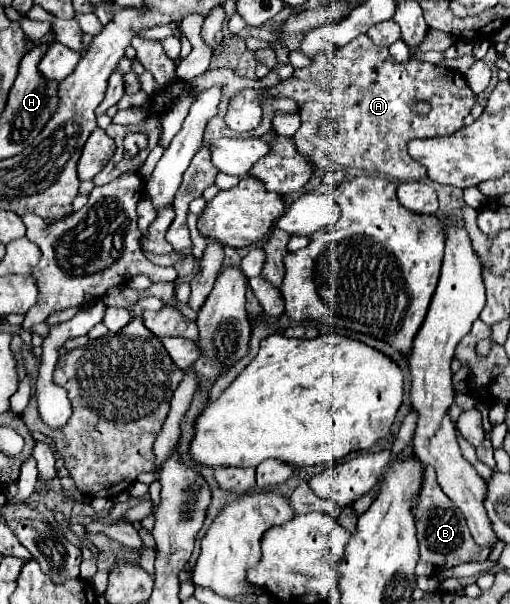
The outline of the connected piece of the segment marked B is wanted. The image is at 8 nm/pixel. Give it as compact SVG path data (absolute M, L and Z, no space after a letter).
M426 466L420 502L416 508L416 528L420 542L420 560L416 566L418 576L436 576L444 568L452 568L462 562L484 562L490 556L490 548L482 548L472 540L464 514L456 508L456 504L450 498L446 498L446 494L436 482L432 466Z

